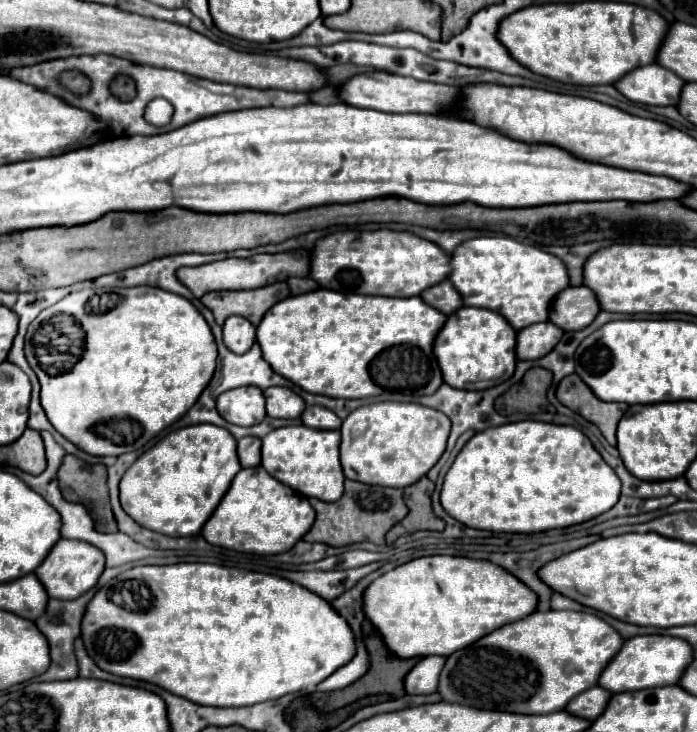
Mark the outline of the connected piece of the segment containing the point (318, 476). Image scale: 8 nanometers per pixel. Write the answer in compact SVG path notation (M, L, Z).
M288 425L274 429L262 439L262 467L280 483L316 497L320 501L338 501L344 491L344 473L340 465L340 433L320 431L306 425Z

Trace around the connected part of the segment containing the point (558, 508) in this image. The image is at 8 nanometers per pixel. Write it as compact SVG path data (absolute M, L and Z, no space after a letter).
M518 421L476 433L444 477L440 503L456 521L498 533L538 533L598 517L620 499L620 479L576 427Z

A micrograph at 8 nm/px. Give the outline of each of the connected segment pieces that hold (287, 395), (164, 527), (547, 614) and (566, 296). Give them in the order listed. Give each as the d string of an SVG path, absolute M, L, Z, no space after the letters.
M268 387L264 391L264 397L266 397L266 413L270 417L296 419L306 409L304 399L288 387Z
M188 425L144 451L120 481L122 509L142 527L170 535L198 535L240 471L236 439L218 425Z
M536 611L452 653L440 675L438 693L448 703L476 709L524 715L554 713L582 691L596 687L602 671L622 645L624 637L598 615L584 611Z
M568 287L554 297L548 321L562 331L580 331L594 321L598 311L598 301L588 287Z

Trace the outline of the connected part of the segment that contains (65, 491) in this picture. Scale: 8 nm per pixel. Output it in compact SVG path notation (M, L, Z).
M66 455L58 469L58 481L64 499L82 503L92 515L98 531L118 531L108 499L106 465L88 465L76 455Z

